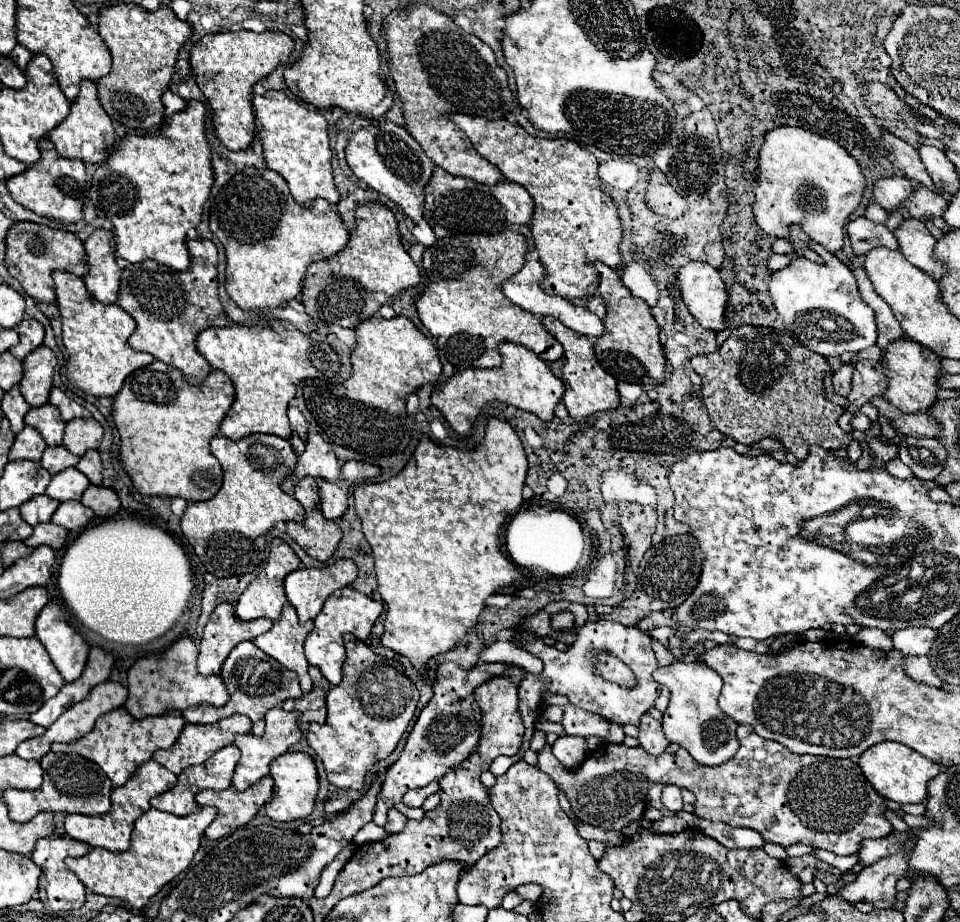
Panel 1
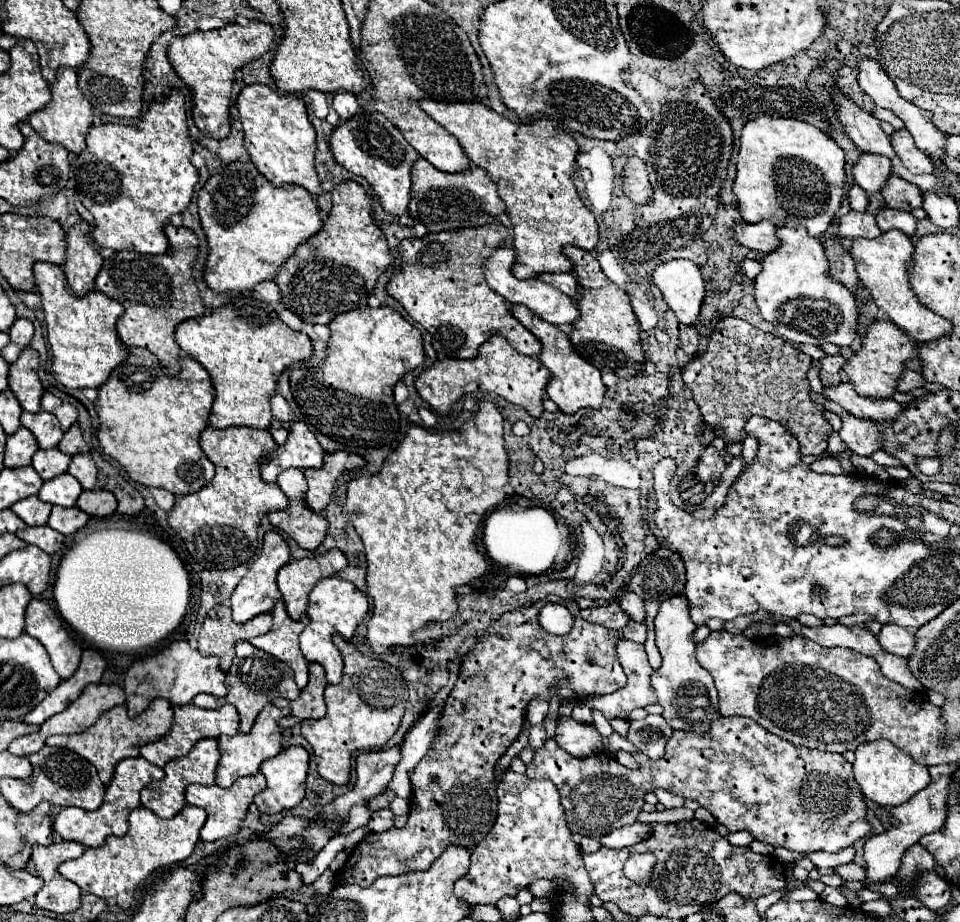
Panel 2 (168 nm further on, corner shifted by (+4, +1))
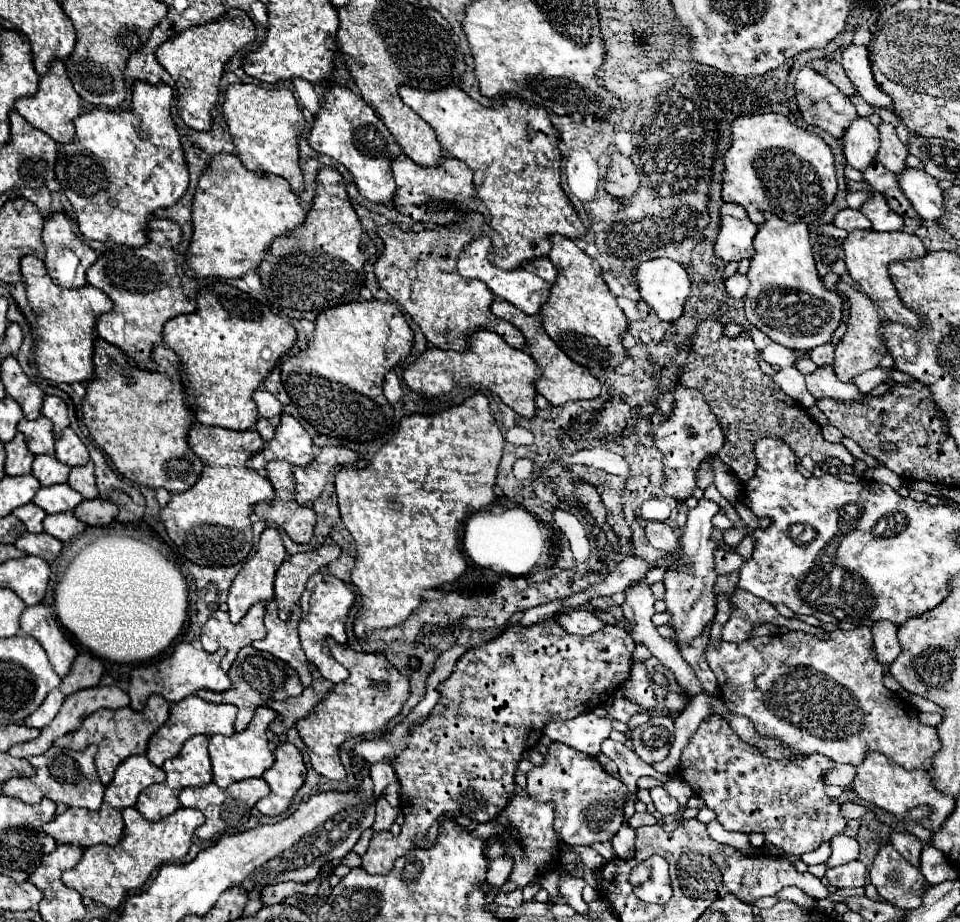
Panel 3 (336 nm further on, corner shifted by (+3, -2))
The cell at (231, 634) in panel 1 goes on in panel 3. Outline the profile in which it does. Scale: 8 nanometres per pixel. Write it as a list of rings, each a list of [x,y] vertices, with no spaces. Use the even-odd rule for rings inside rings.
[[[254,603],[252,609],[242,617],[238,625],[232,625],[228,619],[228,613],[214,611],[206,625],[202,627],[202,647],[208,653],[214,653],[218,647],[226,647],[228,653],[222,657],[222,669],[228,671],[232,661],[236,659],[238,651],[246,645],[250,645],[256,639],[266,637],[264,627],[264,603]]]

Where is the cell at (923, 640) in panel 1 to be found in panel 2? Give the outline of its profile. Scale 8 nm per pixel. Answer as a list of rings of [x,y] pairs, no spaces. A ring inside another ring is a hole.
[[[885,624],[877,640],[885,652],[891,652],[903,658],[907,658],[913,652],[913,644],[915,644],[915,636],[897,624]]]

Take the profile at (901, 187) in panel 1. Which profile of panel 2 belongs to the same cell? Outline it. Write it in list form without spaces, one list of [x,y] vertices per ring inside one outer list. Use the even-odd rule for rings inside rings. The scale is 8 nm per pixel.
[[[861,154],[853,168],[853,176],[867,194],[879,194],[891,176],[891,162],[879,154]]]

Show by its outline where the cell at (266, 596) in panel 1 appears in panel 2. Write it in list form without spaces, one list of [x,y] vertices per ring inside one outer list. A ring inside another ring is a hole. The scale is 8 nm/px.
[[[267,532],[263,538],[263,550],[261,556],[255,560],[255,564],[249,568],[249,572],[241,578],[239,586],[235,588],[233,596],[231,596],[231,610],[233,610],[233,620],[237,624],[243,624],[259,614],[269,614],[273,612],[273,606],[281,600],[281,592],[277,588],[277,572],[279,568],[283,568],[287,562],[291,562],[291,552],[287,542],[283,540],[281,534],[277,532]]]

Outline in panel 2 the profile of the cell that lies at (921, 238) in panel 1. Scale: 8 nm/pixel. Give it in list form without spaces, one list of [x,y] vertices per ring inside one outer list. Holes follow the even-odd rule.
[[[883,208],[875,218],[877,218],[877,226],[879,226],[883,232],[887,232],[887,230],[901,230],[901,232],[905,232],[909,238],[915,236],[915,216],[913,216],[911,212]]]

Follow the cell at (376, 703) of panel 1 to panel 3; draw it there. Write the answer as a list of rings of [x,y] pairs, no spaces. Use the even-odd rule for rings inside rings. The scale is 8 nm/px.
[[[334,639],[328,641],[328,647],[334,659],[348,669],[350,677],[342,683],[336,683],[326,695],[326,701],[322,701],[322,705],[318,705],[318,709],[314,709],[310,717],[298,721],[296,729],[304,745],[308,747],[308,757],[312,767],[326,779],[342,781],[344,767],[340,763],[338,747],[348,737],[372,731],[384,731],[388,721],[396,717],[402,705],[406,703],[410,685],[408,679],[382,653],[356,653],[348,645],[336,643]]]

